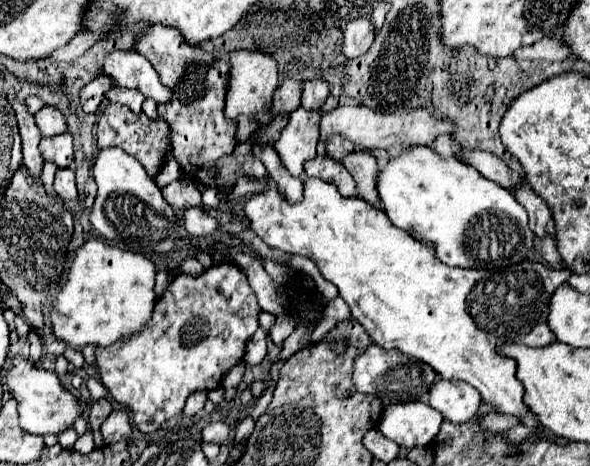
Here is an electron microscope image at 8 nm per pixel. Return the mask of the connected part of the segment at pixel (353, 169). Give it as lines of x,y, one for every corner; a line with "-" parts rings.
357,149
357,151
349,153
349,157
343,159
343,165
347,167
347,171
353,175
355,183
357,183
357,195
361,199
365,199
367,203
371,203
373,207
381,207
381,199
375,189
375,177
379,173
375,157
367,151

